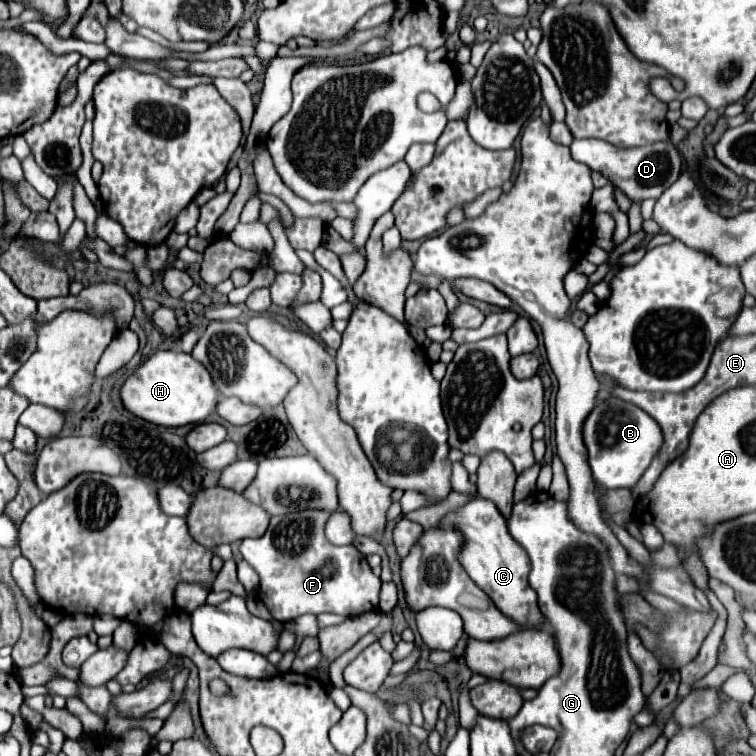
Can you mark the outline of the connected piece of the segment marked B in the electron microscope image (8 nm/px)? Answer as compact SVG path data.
M609 398L595 406L585 420L583 438L589 450L593 480L603 488L631 488L635 480L641 478L643 470L647 470L663 442L659 424L649 418L647 412L619 398Z

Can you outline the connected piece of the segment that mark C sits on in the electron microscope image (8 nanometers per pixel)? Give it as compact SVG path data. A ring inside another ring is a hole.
M473 498L467 504L449 510L439 520L439 528L457 530L463 536L463 546L457 552L459 564L503 614L511 614L511 618L523 624L523 628L537 628L543 622L543 616L537 608L537 594L527 582L527 554L509 536L507 521L499 514L499 510L495 510L493 502Z

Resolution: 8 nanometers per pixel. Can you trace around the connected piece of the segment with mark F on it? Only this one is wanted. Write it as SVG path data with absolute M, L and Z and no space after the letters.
M303 510L287 516L273 516L267 532L261 538L246 538L239 546L243 560L259 574L258 598L267 606L271 616L279 622L291 622L303 614L331 612L339 616L361 616L379 608L379 578L373 576L365 556L353 546L333 546L325 540L323 524L329 514L319 510Z

